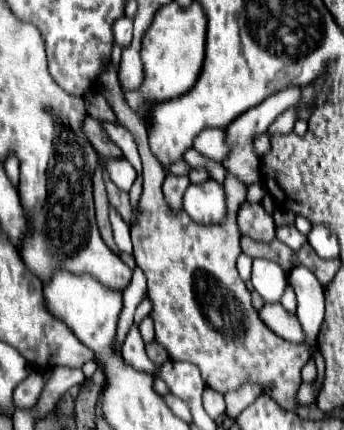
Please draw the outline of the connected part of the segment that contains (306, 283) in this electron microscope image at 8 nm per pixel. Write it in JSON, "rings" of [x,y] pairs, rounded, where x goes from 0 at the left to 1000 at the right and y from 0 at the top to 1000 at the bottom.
{"rings":[[[858,619],[840,633],[840,660],[858,670],[863,684],[863,740],[887,763],[887,777],[898,781],[898,814],[904,828],[922,809],[922,777],[939,749],[939,726],[945,726],[945,674],[922,642],[875,619]]]}

